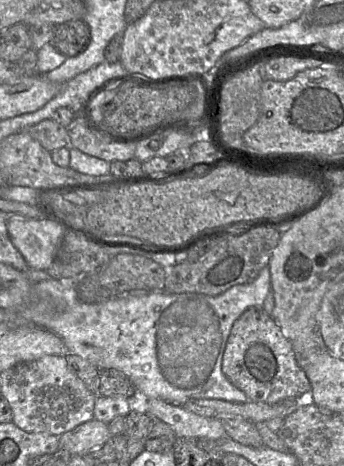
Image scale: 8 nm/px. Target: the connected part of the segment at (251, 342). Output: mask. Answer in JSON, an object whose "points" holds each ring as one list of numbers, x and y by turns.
{"points":[[259,307,247,309,234,322,223,354,222,371,235,387,245,393,248,401,253,403,273,405,284,400,299,398,311,391,310,381,296,361,290,341,283,336,281,328,273,318]]}

